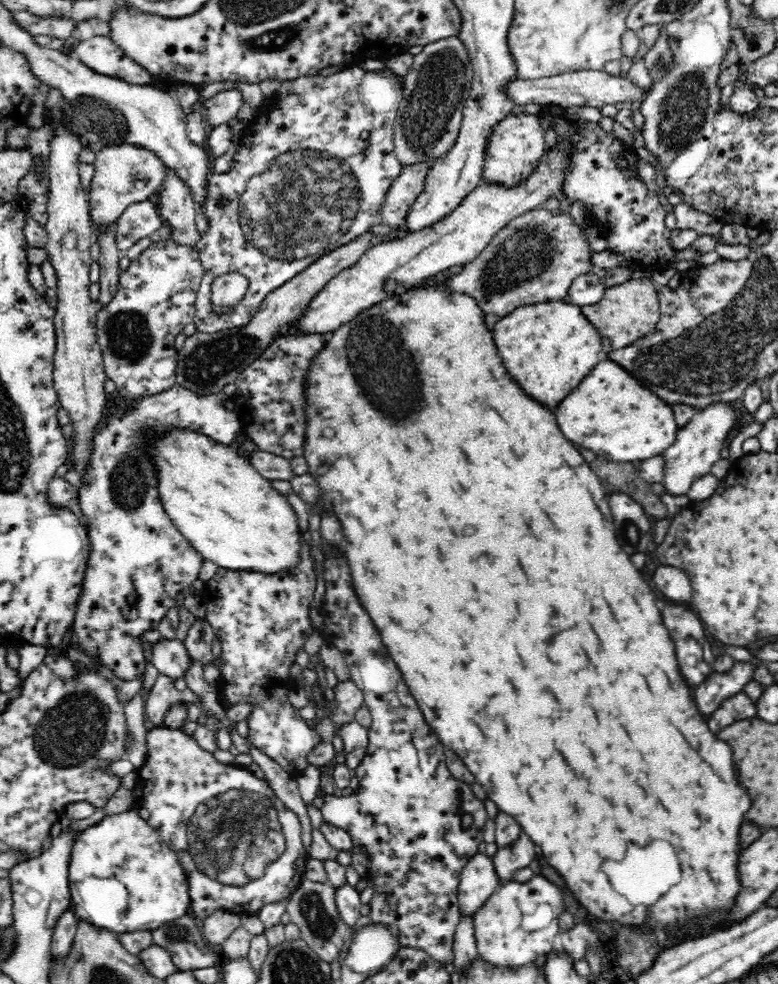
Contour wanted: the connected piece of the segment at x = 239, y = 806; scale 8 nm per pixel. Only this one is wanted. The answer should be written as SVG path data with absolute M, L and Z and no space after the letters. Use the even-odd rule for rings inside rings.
M162 726L148 730L146 733L146 746L148 746L146 762L136 770L138 777L133 790L134 810L138 812L138 815L149 826L152 826L158 832L162 840L170 845L170 848L174 848L174 850L176 850L176 846L184 846L186 848L186 844L189 844L190 856L192 856L192 860L194 860L197 866L197 869L186 872L187 882L189 883L189 895L191 896L190 913L202 924L203 919L210 916L210 914L214 914L216 911L226 910L238 915L255 914L262 906L266 906L266 904L286 901L290 894L304 880L304 865L309 859L309 852L302 844L300 819L296 817L296 813L286 808L286 805L281 802L274 790L269 786L267 780L260 780L258 776L255 776L247 768L241 768L236 764L222 764L222 762L214 757L214 754L200 748L193 735L190 737L190 735L182 733L180 728L170 729Z

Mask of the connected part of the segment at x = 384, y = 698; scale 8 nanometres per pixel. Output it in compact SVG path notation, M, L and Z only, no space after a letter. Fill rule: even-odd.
M372 620L368 622L368 632L362 630L360 636L366 638L323 636L324 642L338 648L344 655L350 678L364 693L364 707L371 715L371 723L367 729L368 750L356 768L358 790L349 797L325 793L324 804L319 810L324 823L345 830L353 846L360 846L368 858L366 878L372 882L374 893L367 920L373 924L387 924L405 947L425 950L434 960L451 964L454 962L455 928L461 917L456 892L462 870L478 853L478 846L483 841L483 826L489 818L485 802L474 795L468 783L452 777L445 756L440 752L440 740L425 721L417 700L382 644Z

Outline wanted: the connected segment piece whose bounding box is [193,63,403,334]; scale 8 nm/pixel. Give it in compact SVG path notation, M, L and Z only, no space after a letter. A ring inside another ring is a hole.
M354 63L327 77L318 74L282 81L280 90L274 96L268 96L271 101L257 105L258 117L241 130L232 170L224 174L209 173L206 196L199 206L209 220L209 229L200 232L196 244L205 271L195 302L193 322L197 332L215 334L248 326L252 315L272 290L292 280L321 253L329 253L356 240L381 222L379 211L385 203L386 193L400 176L403 166L394 154L376 156L374 162L374 154L364 152L372 139L381 137L382 128L392 126L402 91L402 78L390 70L368 72ZM221 197L229 200L224 208L218 205ZM230 272L244 275L250 286L238 306L228 314L217 314L211 306L211 284L218 276Z

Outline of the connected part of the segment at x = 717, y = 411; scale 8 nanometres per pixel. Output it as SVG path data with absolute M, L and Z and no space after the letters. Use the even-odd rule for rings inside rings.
M718 402L697 410L691 416L690 422L680 428L676 442L664 452L666 464L662 484L665 486L665 492L674 496L687 494L690 485L698 477L710 473L714 463L721 459L720 452L726 444L725 438L728 438L728 432L734 428L734 424L736 412L731 404Z

